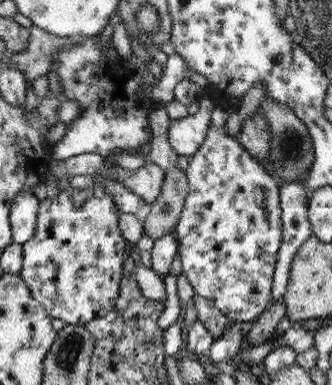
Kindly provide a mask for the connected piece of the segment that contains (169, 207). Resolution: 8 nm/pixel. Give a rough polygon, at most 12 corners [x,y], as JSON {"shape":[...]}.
{"shape":[[165,172],[143,223],[156,241],[174,234],[185,205],[187,172]]}

